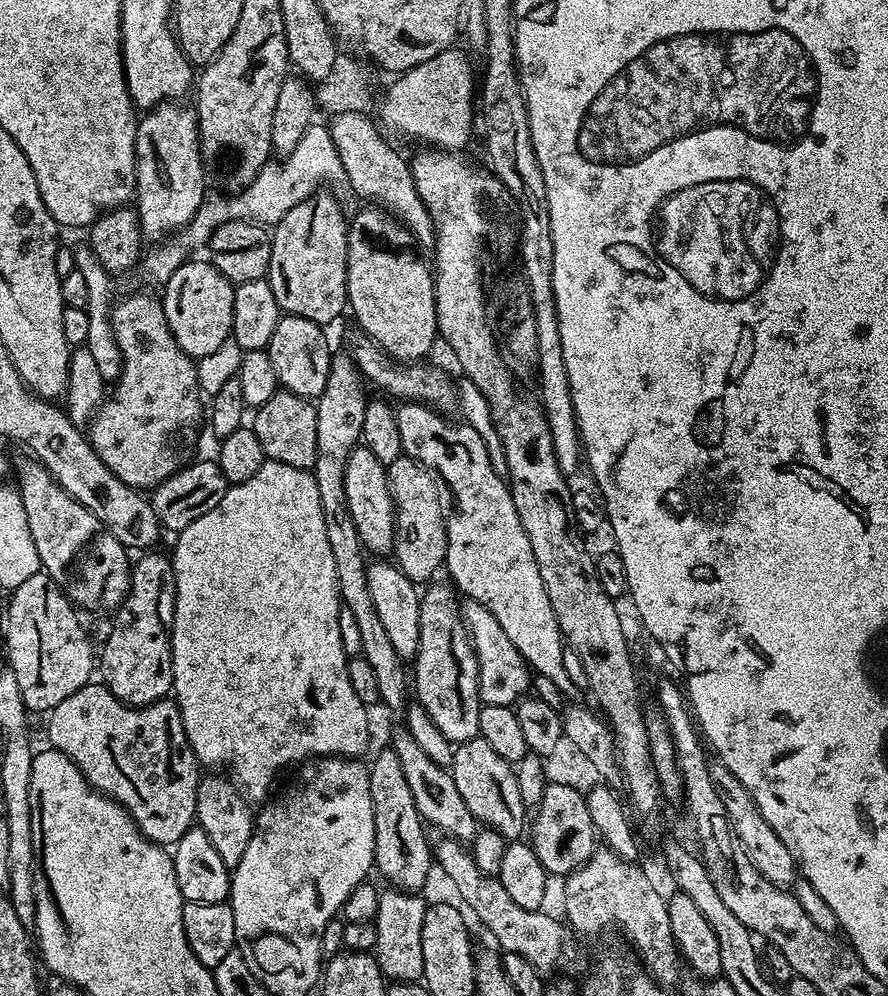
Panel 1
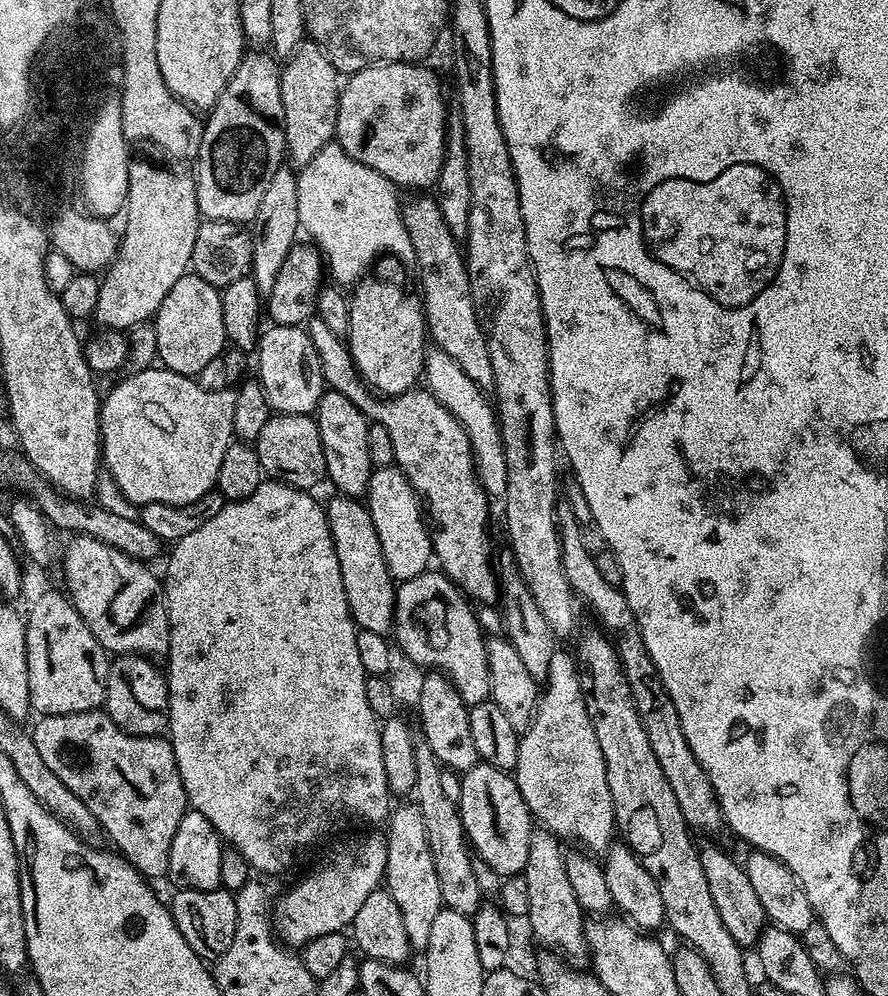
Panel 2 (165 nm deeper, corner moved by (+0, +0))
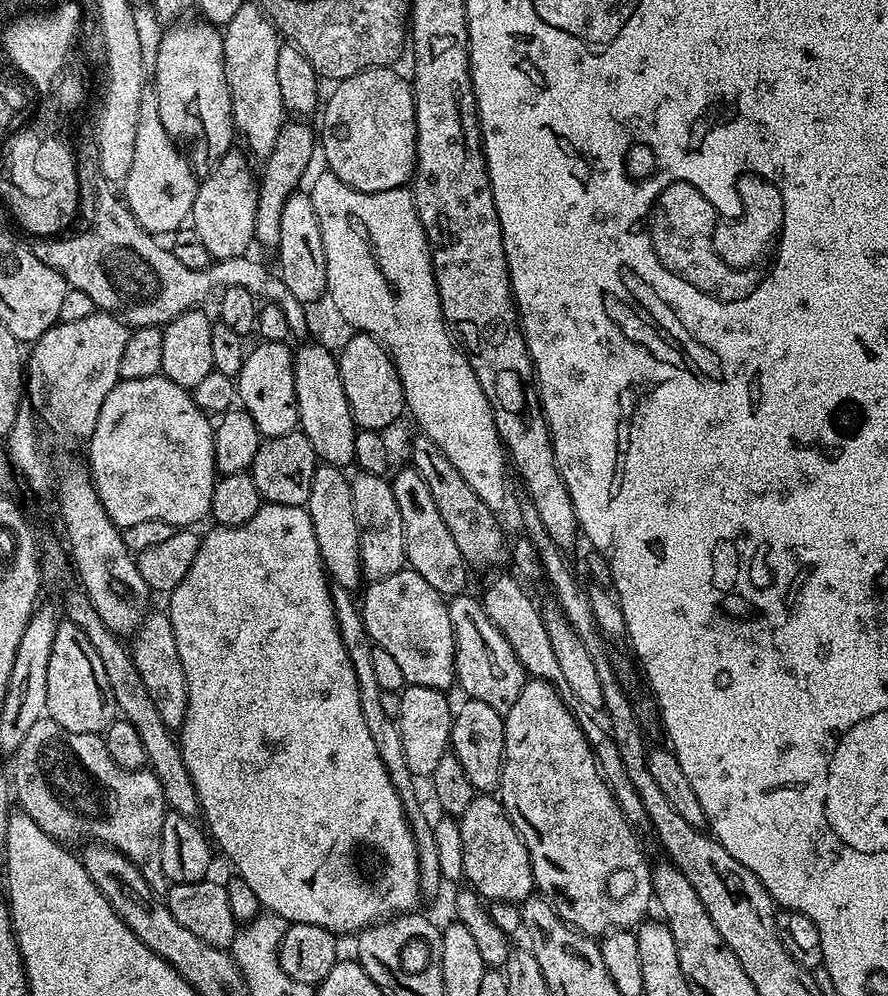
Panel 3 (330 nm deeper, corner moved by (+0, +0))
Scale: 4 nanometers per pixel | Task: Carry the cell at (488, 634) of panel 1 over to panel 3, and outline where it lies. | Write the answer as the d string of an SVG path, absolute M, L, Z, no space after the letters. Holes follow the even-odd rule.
M403 567L390 578L373 580L363 589L360 616L373 645L390 654L402 669L405 685L430 686L444 692L456 684L456 639L450 622L449 601L422 574Z

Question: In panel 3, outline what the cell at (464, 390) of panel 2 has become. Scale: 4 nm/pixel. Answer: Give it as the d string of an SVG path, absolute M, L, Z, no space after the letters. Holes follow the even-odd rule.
M327 170L321 172L321 176L312 184L310 195L314 202L314 214L318 214L318 226L322 230L322 246L326 250L326 278L328 279L326 295L334 298L335 305L339 307L343 317L352 324L356 332L368 333L368 335L373 336L375 340L379 340L388 349L388 353L392 355L392 361L396 363L396 369L400 375L407 411L410 413L410 416L412 412L413 418L420 423L419 431L423 435L429 436L434 442L434 446L438 446L438 450L442 454L446 454L446 458L450 458L450 466L454 466L454 470L458 470L458 474L462 474L462 478L466 478L470 490L474 490L474 494L478 494L478 498L482 498L482 502L486 502L486 506L490 506L493 510L500 510L500 507L504 504L504 499L508 496L510 464L506 459L504 444L500 440L500 435L496 429L490 402L486 398L482 386L478 386L478 378L474 378L474 370L470 366L467 356L458 347L457 341L454 339L448 325L444 322L438 286L434 278L434 270L432 269L432 252L428 249L428 239L422 230L422 222L416 213L416 203L411 191L407 187L403 187L395 188L394 190L382 190L381 192L359 192L350 186L346 186L346 182L339 180L334 173Z

